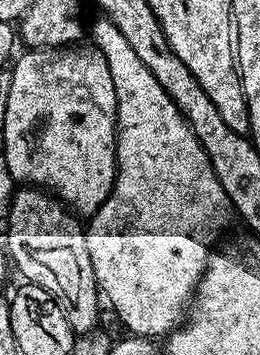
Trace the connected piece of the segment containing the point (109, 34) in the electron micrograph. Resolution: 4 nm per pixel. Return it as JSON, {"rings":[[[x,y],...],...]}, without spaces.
{"rings":[[[100,18],[100,21],[93,28],[91,25],[90,36],[91,32],[93,38],[96,39],[95,51],[100,52],[106,58],[106,66],[110,68],[110,78],[114,80],[114,94],[116,95],[116,181],[112,187],[112,193],[106,198],[106,202],[102,202],[100,209],[87,221],[84,233],[86,250],[90,250],[90,262],[94,266],[94,274],[96,275],[96,287],[100,289],[107,307],[116,311],[125,329],[134,336],[145,338],[160,336],[159,338],[164,338],[183,321],[186,315],[186,305],[191,301],[192,294],[196,291],[196,284],[202,278],[204,268],[208,265],[208,258],[214,251],[212,243],[219,238],[220,231],[223,230],[224,223],[228,220],[228,212],[230,216],[228,196],[222,190],[222,186],[210,166],[210,158],[206,154],[206,150],[202,150],[198,138],[194,138],[190,126],[184,120],[184,115],[180,113],[178,106],[174,106],[170,94],[166,94],[162,90],[162,86],[158,86],[158,78],[154,78],[154,74],[150,74],[150,70],[146,70],[146,66],[140,61],[138,54],[134,54],[134,50],[130,50],[126,38],[122,38],[122,34],[118,34],[118,26],[114,26],[114,22],[110,22],[107,18]]]}

